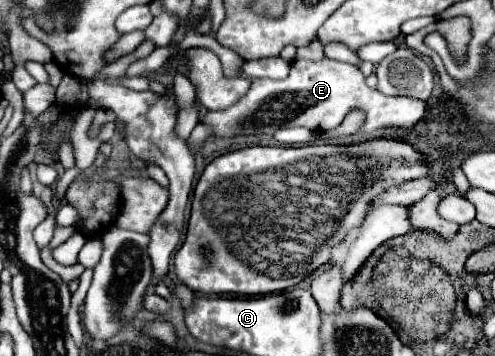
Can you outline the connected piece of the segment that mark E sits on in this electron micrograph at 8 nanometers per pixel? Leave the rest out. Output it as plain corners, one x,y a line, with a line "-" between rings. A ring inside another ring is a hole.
322,58
318,62
312,60
296,60
292,62
290,74
284,80
270,80
270,78
258,78
252,82
252,88
248,90
246,96
242,96
234,106
226,108
226,110
208,110
202,118
202,124
206,124
212,132
214,138
234,138
234,136
242,136
242,134
274,134
274,130
278,128
294,128
294,126
304,126
308,130
332,130
336,128
344,116
352,110
352,108
362,108
366,112
366,122
360,128
360,132
364,134
372,134
376,130
382,128
412,128
422,116
424,116
424,102
416,100
416,98
408,98
408,96
384,96
374,88
368,88
364,82
364,74
346,62
336,62
330,58

